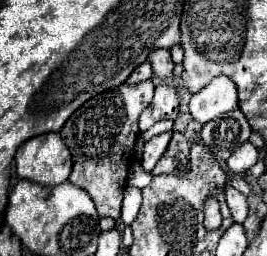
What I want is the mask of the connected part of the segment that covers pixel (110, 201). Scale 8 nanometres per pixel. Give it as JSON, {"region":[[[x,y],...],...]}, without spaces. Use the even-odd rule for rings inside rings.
{"region":[[[143,81],[139,85],[123,83],[115,89],[103,91],[83,103],[59,131],[73,157],[73,171],[69,181],[91,195],[99,217],[111,217],[115,221],[121,217],[123,189],[131,167],[135,139],[139,135],[137,119],[141,111],[151,103],[153,91],[153,81]]]}

